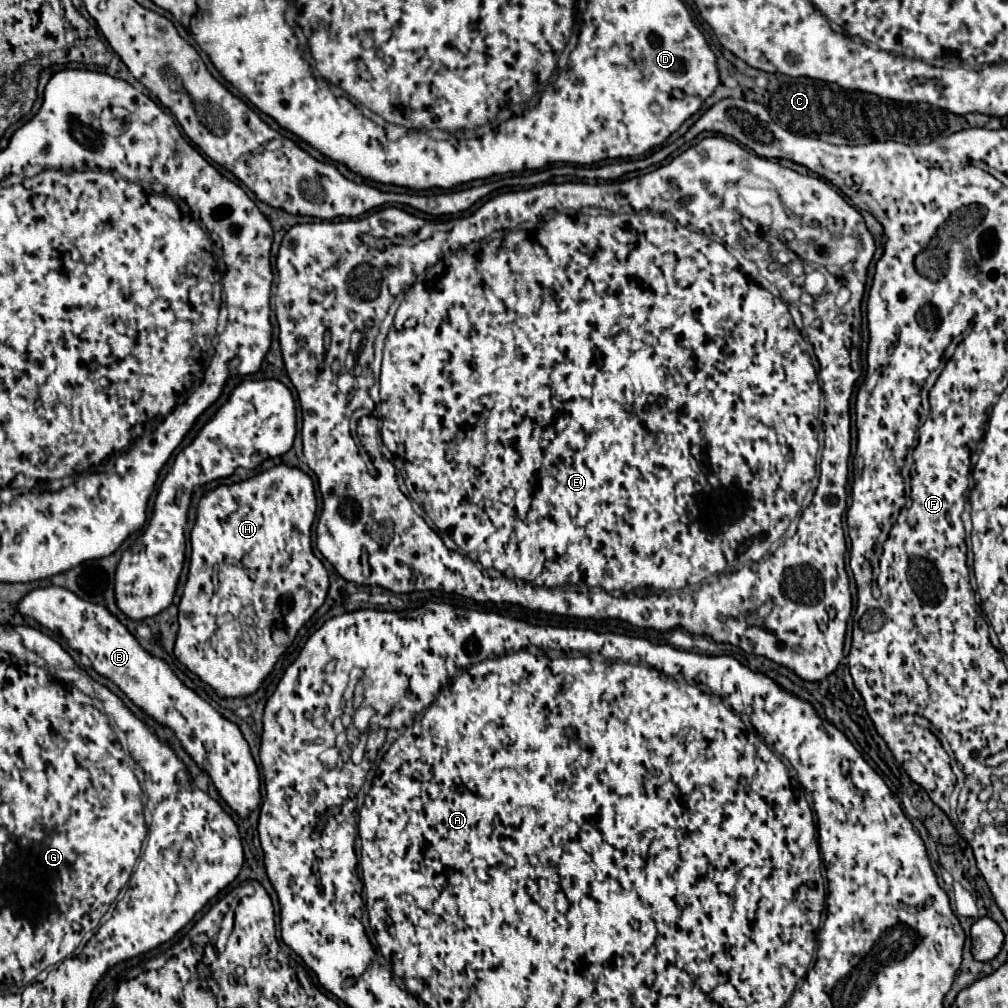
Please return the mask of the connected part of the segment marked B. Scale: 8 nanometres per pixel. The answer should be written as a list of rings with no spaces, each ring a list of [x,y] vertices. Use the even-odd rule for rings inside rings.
[[[48,586],[26,594],[20,600],[18,610],[26,616],[32,616],[52,632],[58,630],[70,648],[90,658],[98,674],[112,680],[136,706],[140,706],[154,720],[172,728],[184,750],[204,772],[208,772],[220,796],[238,816],[246,818],[260,804],[260,772],[240,728],[224,718],[218,710],[214,710],[194,690],[184,686],[184,682],[162,658],[156,658],[144,650],[128,632],[128,628],[114,614],[110,614],[106,606],[82,600],[66,588]]]

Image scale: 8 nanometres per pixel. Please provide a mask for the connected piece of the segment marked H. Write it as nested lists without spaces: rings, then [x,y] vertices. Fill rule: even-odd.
[[[284,464],[264,470],[246,482],[218,486],[198,502],[198,516],[190,534],[190,572],[180,600],[180,630],[174,654],[224,698],[256,692],[304,622],[324,604],[328,572],[314,556],[310,542],[316,508],[310,476]]]

